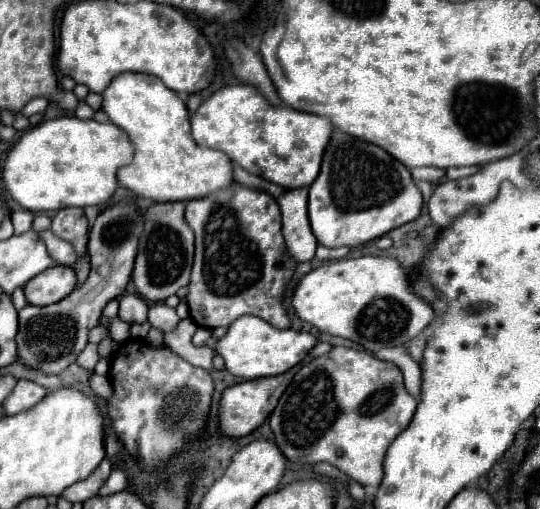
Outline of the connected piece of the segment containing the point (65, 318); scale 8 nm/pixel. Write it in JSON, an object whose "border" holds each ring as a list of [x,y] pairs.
{"border":[[[122,202],[112,208],[106,208],[94,222],[88,242],[90,254],[90,276],[84,284],[78,284],[72,294],[64,300],[50,306],[26,306],[18,312],[18,360],[42,374],[60,374],[88,344],[88,334],[94,326],[98,326],[104,306],[118,298],[126,290],[130,282],[130,272],[134,268],[134,258],[138,250],[138,238],[142,234],[144,218],[136,210],[134,204]]]}

